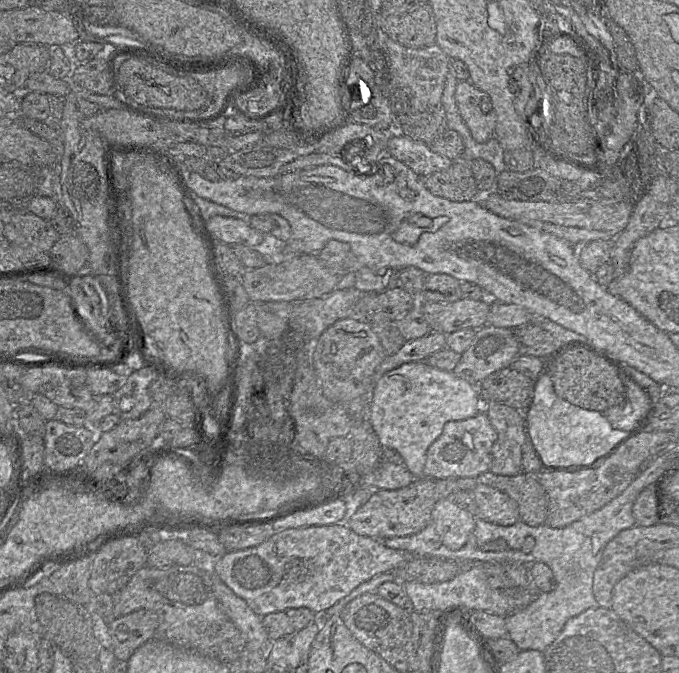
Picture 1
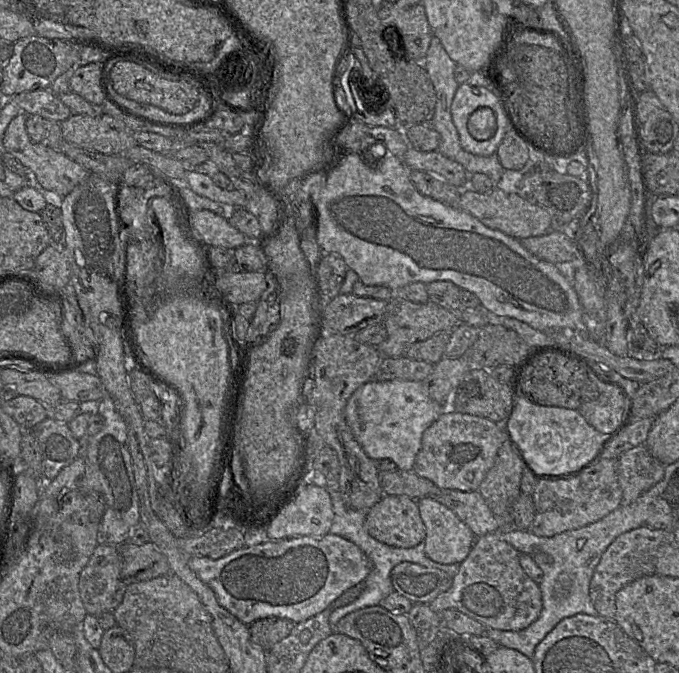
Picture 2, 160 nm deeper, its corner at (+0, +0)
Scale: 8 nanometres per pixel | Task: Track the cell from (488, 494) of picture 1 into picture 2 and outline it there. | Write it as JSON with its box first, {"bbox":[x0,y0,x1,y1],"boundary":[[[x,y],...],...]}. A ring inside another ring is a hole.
{"bbox":[434,489,501,537],"boundary":[[[440,489],[434,500],[452,510],[472,530],[475,537],[498,532],[501,529],[497,519],[478,490]]]}

